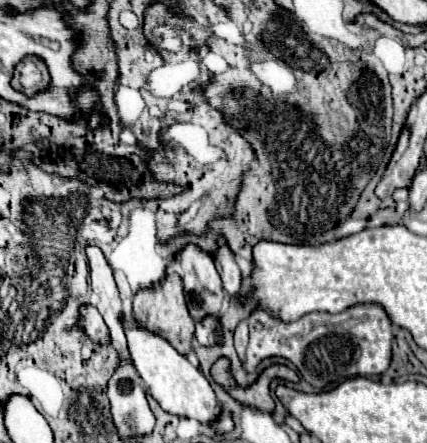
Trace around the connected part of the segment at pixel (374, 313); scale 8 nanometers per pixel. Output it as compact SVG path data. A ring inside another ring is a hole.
M355 305L337 315L307 313L295 323L281 323L281 321L273 319L271 315L267 315L265 311L255 309L249 315L247 323L249 323L249 345L247 345L247 361L245 361L247 371L253 371L261 359L279 355L279 357L289 359L299 369L299 373L303 375L303 379L307 383L315 385L317 389L327 389L327 387L337 385L349 377L381 375L389 367L389 361L391 361L391 339L393 339L391 321L379 305Z

